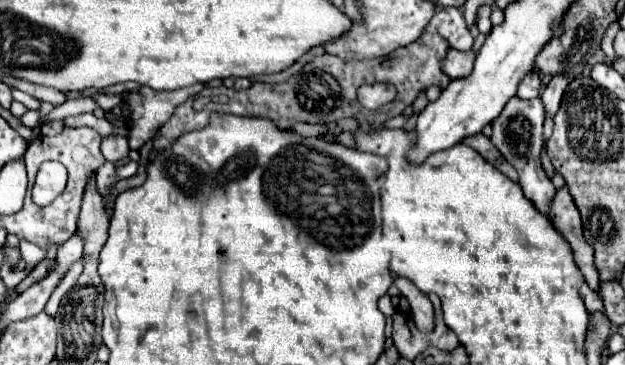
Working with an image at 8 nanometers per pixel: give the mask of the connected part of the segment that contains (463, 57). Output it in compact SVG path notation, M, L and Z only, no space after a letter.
M448 50L446 60L442 62L444 72L454 80L454 78L464 78L470 76L472 68L474 68L474 60L476 60L476 52L468 50L468 52L460 52L460 50Z

